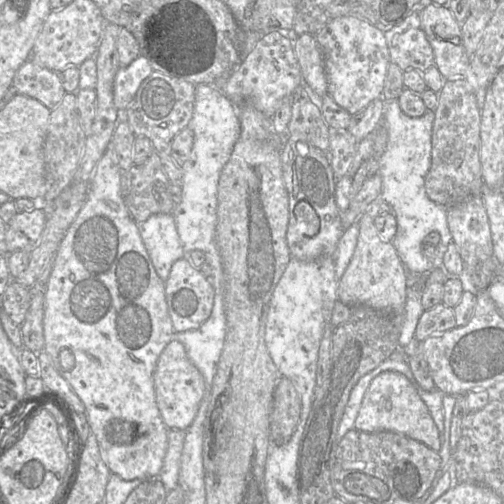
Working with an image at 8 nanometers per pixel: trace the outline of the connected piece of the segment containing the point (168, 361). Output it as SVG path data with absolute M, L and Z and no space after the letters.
M174 339L162 351L154 372L157 407L168 429L186 431L193 422L205 394L205 381L189 360L181 342Z

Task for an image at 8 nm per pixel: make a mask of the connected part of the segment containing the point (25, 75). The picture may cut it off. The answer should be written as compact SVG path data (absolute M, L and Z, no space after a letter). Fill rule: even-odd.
M28 59L16 72L12 85L17 94L29 96L41 102L49 110L56 108L66 91L59 74Z

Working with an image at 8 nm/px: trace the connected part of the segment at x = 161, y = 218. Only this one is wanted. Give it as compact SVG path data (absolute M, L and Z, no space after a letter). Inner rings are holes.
M154 214L139 223L138 229L156 273L165 282L173 263L187 255L173 214Z

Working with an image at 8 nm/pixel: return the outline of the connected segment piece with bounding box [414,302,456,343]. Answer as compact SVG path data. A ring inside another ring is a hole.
M442 302L430 310L424 310L415 330L415 342L421 343L431 335L443 333L456 327L453 308Z

